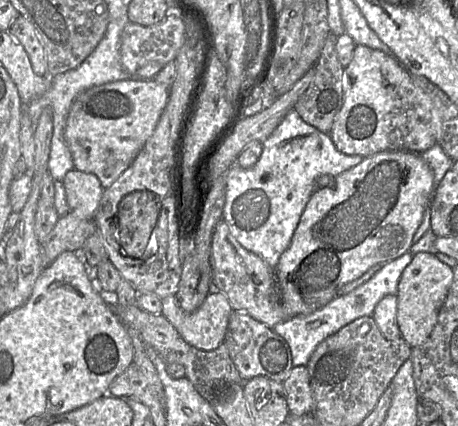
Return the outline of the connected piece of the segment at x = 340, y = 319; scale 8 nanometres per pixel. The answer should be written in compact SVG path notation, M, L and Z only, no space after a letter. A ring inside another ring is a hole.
M408 251L400 257L385 263L367 282L350 293L336 296L327 305L313 313L291 317L284 322L276 324L272 330L287 342L291 351L293 367L306 366L319 343L352 321L360 317L372 316L377 303L383 297L397 295L398 283L402 272L412 261L413 256Z

